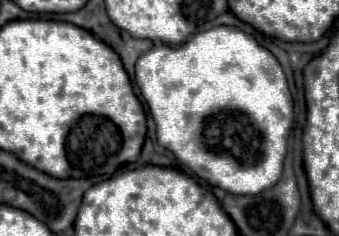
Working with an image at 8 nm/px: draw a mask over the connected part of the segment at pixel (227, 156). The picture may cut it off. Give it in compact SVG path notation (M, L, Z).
M235 26L199 31L179 46L161 42L153 45L139 56L135 80L157 124L159 144L171 150L199 178L231 194L257 194L277 184L293 126L293 98L279 60L251 34Z

